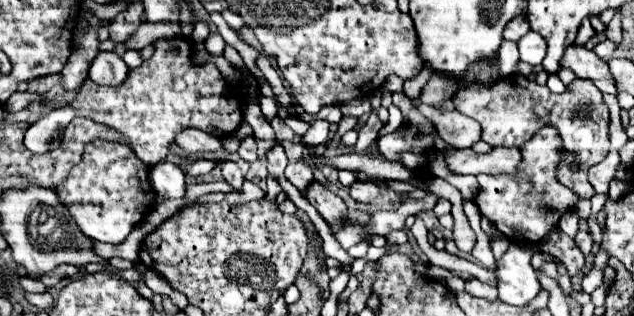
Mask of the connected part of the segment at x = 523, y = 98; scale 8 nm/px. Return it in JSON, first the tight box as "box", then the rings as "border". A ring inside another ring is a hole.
{"box":[453,75,609,199],"border":[[[509,75],[497,81],[497,85],[489,85],[489,89],[485,89],[485,85],[465,85],[465,89],[455,93],[453,101],[457,111],[481,125],[481,139],[493,147],[521,147],[525,141],[529,141],[529,137],[533,137],[533,133],[537,133],[537,129],[541,129],[541,125],[557,127],[569,161],[571,153],[581,159],[577,173],[569,171],[569,161],[561,161],[561,165],[557,165],[557,179],[565,187],[573,189],[581,199],[591,199],[595,195],[587,181],[587,169],[603,161],[609,153],[609,107],[593,81],[575,79],[571,85],[567,85],[565,93],[557,95],[535,81],[527,81],[523,75]]]}

